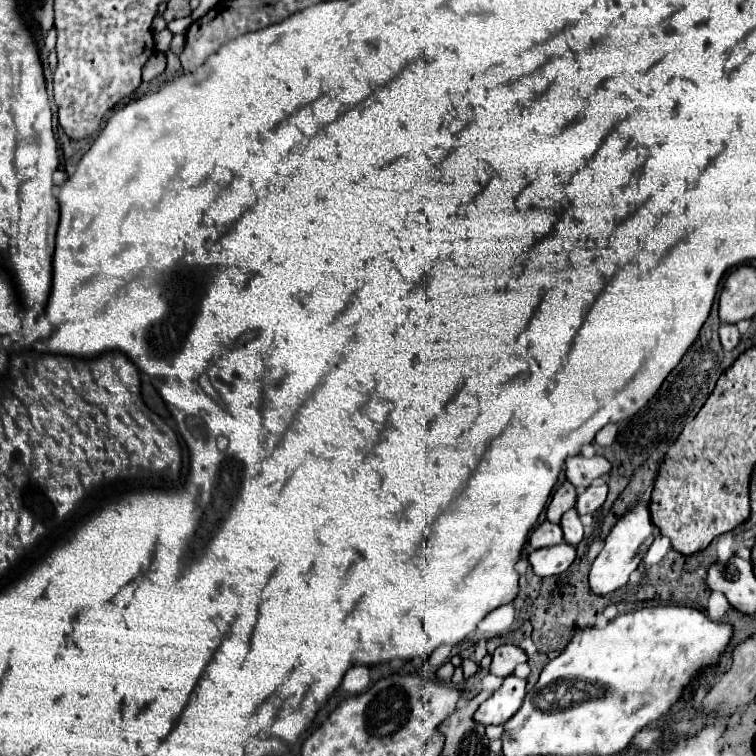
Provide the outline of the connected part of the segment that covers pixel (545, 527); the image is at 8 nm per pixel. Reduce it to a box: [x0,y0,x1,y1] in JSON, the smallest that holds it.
[529,520,563,550]

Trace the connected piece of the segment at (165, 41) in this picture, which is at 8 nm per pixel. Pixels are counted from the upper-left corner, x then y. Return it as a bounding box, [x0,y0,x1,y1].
[153,28,173,52]

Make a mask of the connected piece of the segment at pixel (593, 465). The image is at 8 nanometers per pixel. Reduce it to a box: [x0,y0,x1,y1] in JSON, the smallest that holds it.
[565,454,611,492]

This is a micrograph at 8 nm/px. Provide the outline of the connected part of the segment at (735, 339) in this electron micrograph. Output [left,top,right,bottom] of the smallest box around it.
[719,324,739,350]

